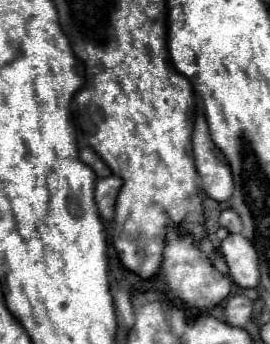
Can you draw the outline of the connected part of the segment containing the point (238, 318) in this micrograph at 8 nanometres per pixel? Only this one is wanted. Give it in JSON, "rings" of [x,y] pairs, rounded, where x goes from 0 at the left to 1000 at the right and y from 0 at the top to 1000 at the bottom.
{"rings":[[[867,858],[867,863],[844,869],[830,916],[837,916],[852,945],[904,951],[933,922],[933,875],[904,858]]]}

